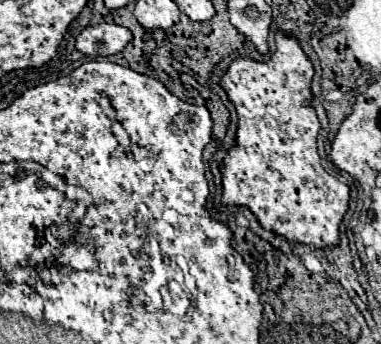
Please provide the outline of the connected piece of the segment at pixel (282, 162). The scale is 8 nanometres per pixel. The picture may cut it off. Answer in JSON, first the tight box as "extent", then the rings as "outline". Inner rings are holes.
{"extent":[222,31,350,247],"outline":[[[278,31],[276,35],[276,51],[272,53],[270,61],[258,63],[250,61],[248,57],[240,57],[230,65],[230,71],[224,75],[222,85],[238,111],[238,133],[236,147],[230,149],[222,167],[222,203],[246,205],[250,211],[254,211],[264,229],[272,229],[294,243],[326,247],[338,243],[338,225],[348,209],[350,189],[346,183],[328,175],[320,165],[320,157],[316,151],[320,121],[316,117],[314,107],[302,103],[312,99],[312,75],[314,67],[306,53],[300,49],[298,41],[294,37],[284,35],[282,31]]]}

